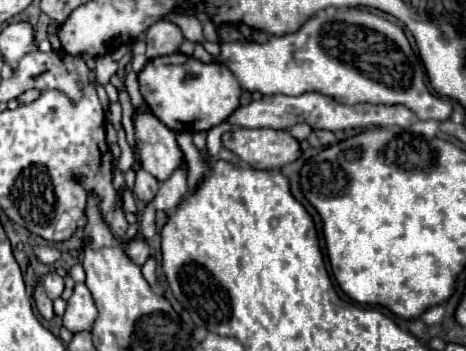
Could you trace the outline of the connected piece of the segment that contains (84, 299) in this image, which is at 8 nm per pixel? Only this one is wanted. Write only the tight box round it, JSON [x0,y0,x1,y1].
[63,284,97,334]

